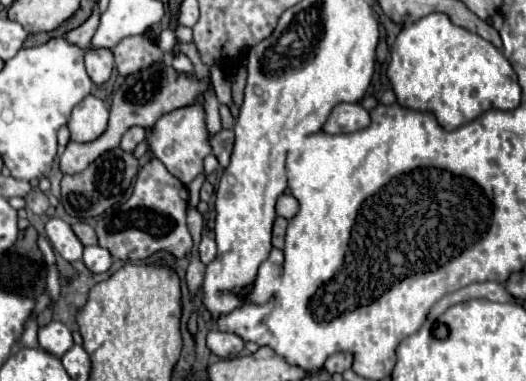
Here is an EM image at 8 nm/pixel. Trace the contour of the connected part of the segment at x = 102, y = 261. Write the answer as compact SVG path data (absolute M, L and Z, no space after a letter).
M93 245L93 247L85 247L85 253L83 253L83 261L85 265L93 271L93 273L105 273L111 263L113 263L113 257L107 249L99 247L99 245Z

